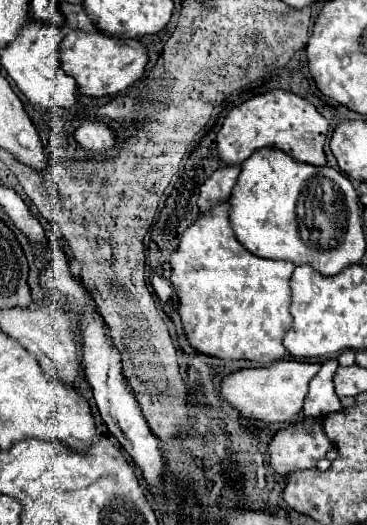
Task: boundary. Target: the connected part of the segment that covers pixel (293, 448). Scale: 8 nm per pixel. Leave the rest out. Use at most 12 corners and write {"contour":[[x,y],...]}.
{"contour":[[316,417],[278,429],[268,445],[274,473],[316,467],[334,447]]}

